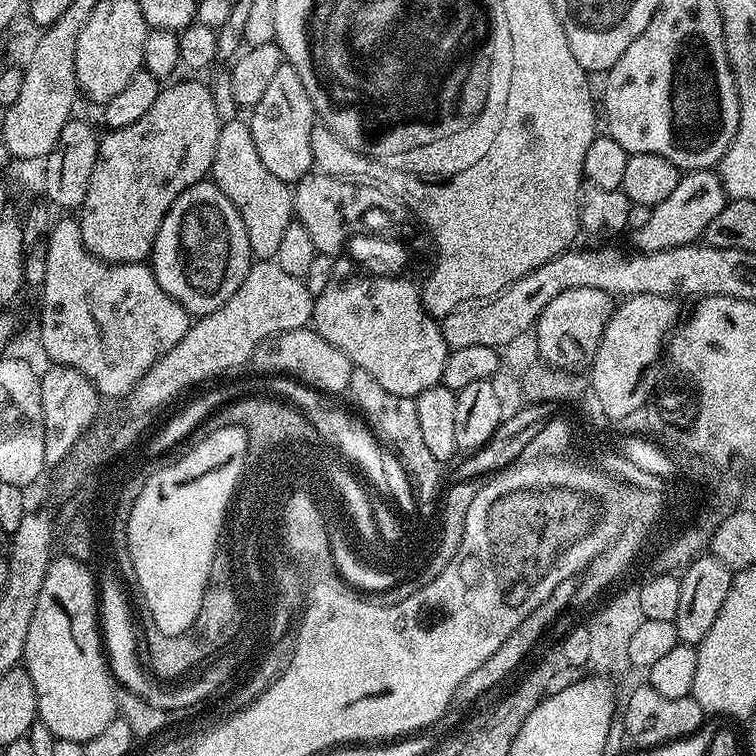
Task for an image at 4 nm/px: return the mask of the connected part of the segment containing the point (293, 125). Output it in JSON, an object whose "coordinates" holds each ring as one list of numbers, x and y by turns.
{"coordinates":[[286,62,280,64,266,94,262,94,262,98,258,98,258,102,250,110,248,120,258,155,262,157,266,170,274,174,274,178,295,182,313,171,310,134,315,120,316,112,306,94,306,86,302,86,302,78,298,78,298,70,294,70,294,66]]}

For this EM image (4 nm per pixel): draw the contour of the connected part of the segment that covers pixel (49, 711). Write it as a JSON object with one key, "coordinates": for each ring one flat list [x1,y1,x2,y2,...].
{"coordinates":[[57,555,46,570,46,578,42,582,42,590,38,594,38,606,34,606,34,618,30,618,30,630,26,630,26,646,24,647,23,667,28,669,30,682,34,682,34,690,38,698,38,720,51,729,53,737,58,740,73,740,83,744,85,740,94,738,94,734,102,734,106,726,110,726,112,720,117,719,116,703,114,702,114,690,117,685,108,667,106,653,102,647,102,632,98,627,98,581,93,569,80,560,67,555]]}

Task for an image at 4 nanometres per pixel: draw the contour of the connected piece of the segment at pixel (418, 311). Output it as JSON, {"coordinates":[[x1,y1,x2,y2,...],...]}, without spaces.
{"coordinates":[[337,275,328,283,326,290,322,290,322,294,314,297,310,324,316,329,318,335,326,338,326,342,330,342,330,346,338,346,338,350,342,350,342,354,346,354,346,358,350,358,350,362,355,367,369,372,385,390,390,390,390,394,402,394,415,398,418,394,422,394,422,390,430,390,430,386,443,381,444,367,450,349,442,338,439,323,429,316,424,304,420,301,417,285,414,286,404,279,378,276,378,282,382,282,384,286,376,284,376,308,370,314,362,314,356,310,358,306,342,304,346,275]]}

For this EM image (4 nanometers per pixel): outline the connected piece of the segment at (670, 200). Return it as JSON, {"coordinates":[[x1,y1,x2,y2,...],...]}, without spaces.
{"coordinates":[[692,170,681,175,670,196,653,207,646,226,635,229,637,249,641,253,657,252,697,243,703,237,706,226,710,226,713,218,724,209,725,203,724,187,715,171]]}

